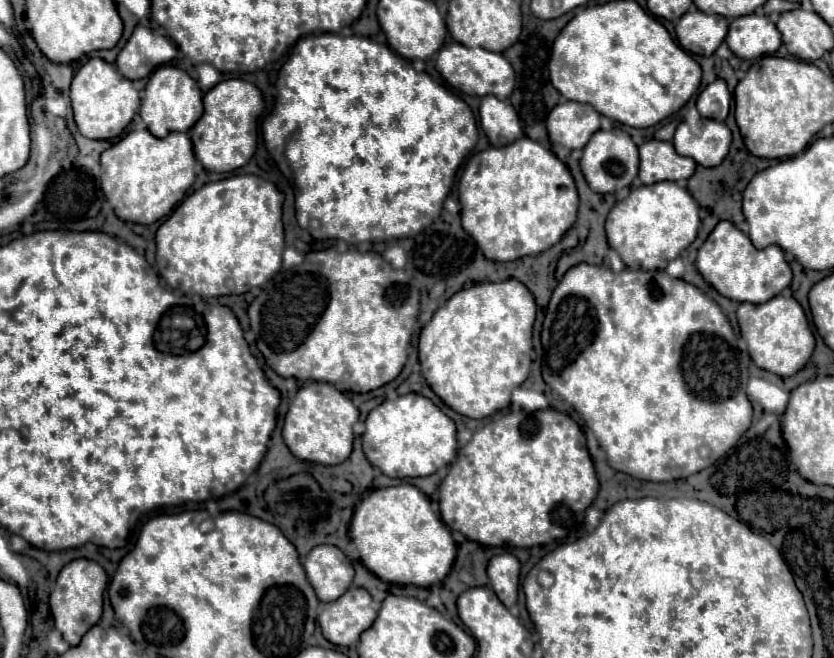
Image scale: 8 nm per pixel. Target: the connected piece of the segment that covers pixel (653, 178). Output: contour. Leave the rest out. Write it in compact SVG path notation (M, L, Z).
M648 140L640 146L640 174L642 184L654 184L660 180L686 180L694 174L696 162L680 156L672 142Z

